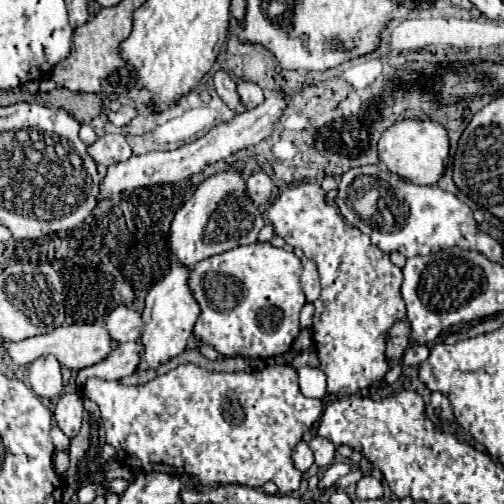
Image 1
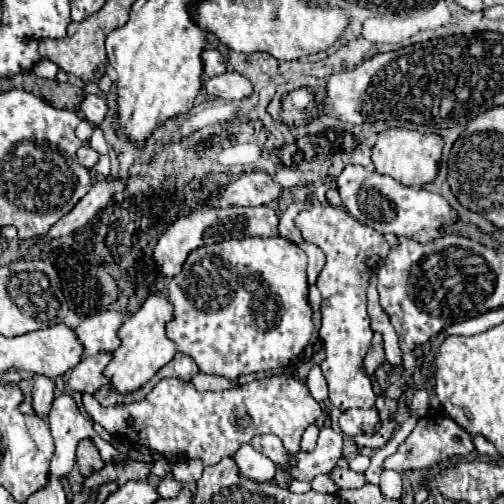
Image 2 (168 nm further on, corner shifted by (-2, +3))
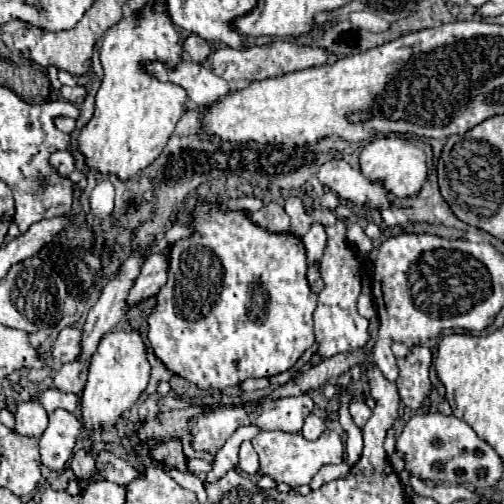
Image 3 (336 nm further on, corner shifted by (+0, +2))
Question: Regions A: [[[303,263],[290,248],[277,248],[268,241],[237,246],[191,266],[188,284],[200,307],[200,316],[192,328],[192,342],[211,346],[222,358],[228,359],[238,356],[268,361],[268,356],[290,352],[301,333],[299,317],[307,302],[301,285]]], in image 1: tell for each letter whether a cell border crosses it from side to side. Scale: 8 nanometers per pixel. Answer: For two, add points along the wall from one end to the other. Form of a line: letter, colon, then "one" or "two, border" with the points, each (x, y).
A: one

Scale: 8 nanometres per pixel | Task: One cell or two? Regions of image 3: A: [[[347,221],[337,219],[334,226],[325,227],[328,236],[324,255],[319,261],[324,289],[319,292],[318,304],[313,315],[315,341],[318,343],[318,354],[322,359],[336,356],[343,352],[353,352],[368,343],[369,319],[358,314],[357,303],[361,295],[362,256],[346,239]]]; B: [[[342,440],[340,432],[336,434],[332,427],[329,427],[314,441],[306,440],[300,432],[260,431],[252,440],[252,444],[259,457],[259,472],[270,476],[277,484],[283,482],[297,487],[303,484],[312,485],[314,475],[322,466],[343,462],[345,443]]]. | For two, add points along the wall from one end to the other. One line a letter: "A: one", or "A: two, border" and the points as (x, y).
A: one
B: one

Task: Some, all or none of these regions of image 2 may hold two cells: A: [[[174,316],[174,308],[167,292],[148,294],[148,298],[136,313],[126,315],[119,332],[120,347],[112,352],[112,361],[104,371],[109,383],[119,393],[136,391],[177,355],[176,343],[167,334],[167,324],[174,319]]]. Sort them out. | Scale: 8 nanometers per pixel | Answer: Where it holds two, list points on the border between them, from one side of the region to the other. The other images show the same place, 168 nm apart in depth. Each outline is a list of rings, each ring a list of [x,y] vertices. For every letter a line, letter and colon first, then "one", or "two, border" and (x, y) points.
A: one

